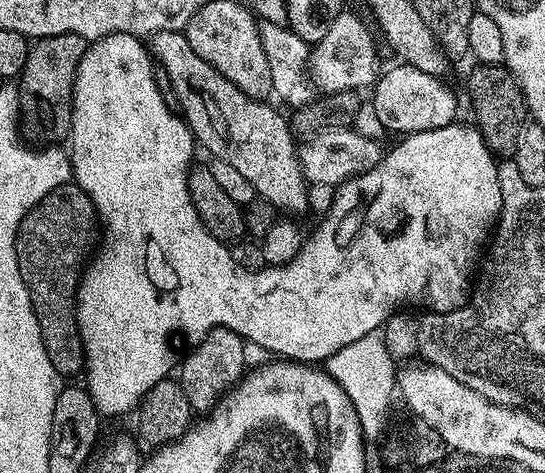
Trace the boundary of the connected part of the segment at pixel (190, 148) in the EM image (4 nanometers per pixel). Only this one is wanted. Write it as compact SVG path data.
M119 33L118 35L110 35L109 37L102 38L101 41L93 41L89 44L88 49L82 55L82 63L78 63L78 75L76 76L74 87L72 88L72 131L70 134L70 142L72 141L72 149L70 148L72 176L75 184L80 185L82 191L86 191L86 195L90 195L90 199L96 204L96 211L99 220L102 222L103 241L105 237L104 246L102 246L103 241L99 246L99 249L101 248L100 254L98 254L97 257L95 254L95 256L91 258L90 264L85 268L80 278L80 290L76 292L76 322L80 328L80 338L84 344L84 371L82 377L83 380L88 380L88 382L86 382L86 388L90 395L90 399L94 403L94 407L105 418L120 417L123 413L128 413L130 411L132 413L133 410L140 405L143 398L147 395L147 392L150 391L150 389L160 380L167 378L169 374L177 368L178 362L181 360L186 346L191 347L198 343L202 343L202 339L206 339L206 335L211 329L229 329L230 331L234 331L239 337L244 338L245 342L252 344L253 341L258 348L265 349L268 353L276 353L272 355L286 361L294 361L297 363L324 363L327 362L328 358L334 355L335 352L341 351L342 347L346 347L347 344L354 343L355 340L362 339L363 336L377 332L377 330L383 326L384 322L401 307L416 307L412 305L424 305L420 307L433 313L449 313L450 311L460 309L463 305L468 304L470 300L470 290L474 285L474 274L477 272L478 266L481 264L482 254L485 252L486 246L489 244L490 238L493 236L494 230L500 220L500 208L502 207L502 191L498 187L498 161L488 149L488 144L482 139L480 130L476 128L475 124L468 123L468 125L460 125L461 123L453 123L446 127L438 127L434 131L422 131L421 133L410 133L401 136L399 140L397 140L400 142L398 142L392 150L389 148L387 152L383 154L381 161L373 167L372 170L368 170L364 174L358 174L357 177L350 178L335 190L335 197L331 207L329 207L328 213L319 218L318 223L320 223L320 226L318 226L309 237L307 234L306 240L300 246L298 255L294 255L294 259L289 265L270 265L262 269L247 269L238 263L234 263L231 248L229 248L225 242L219 241L214 235L210 235L210 231L206 231L206 227L202 223L198 211L194 211L194 203L190 199L188 174L194 165L194 162L192 162L192 156L195 155L196 151L198 152L198 142L196 138L192 136L192 132L188 128L188 124L183 116L167 106L166 99L163 98L161 82L156 82L155 72L157 73L157 70L154 68L154 58L150 52L149 46L139 37L131 37L125 33Z

